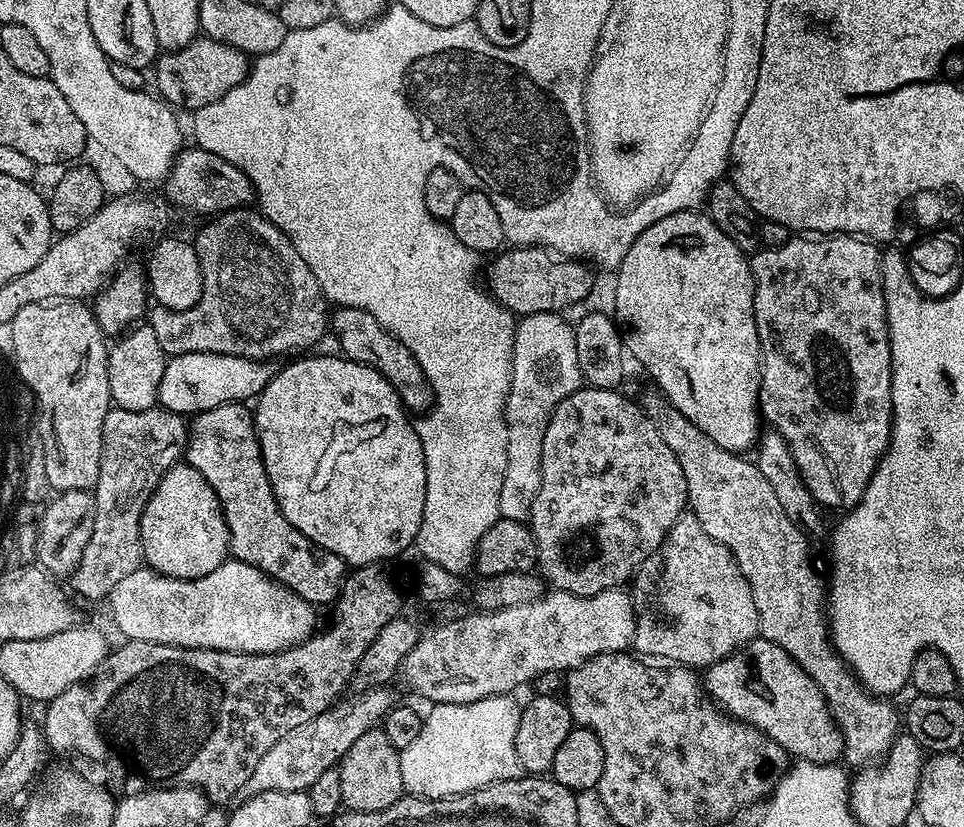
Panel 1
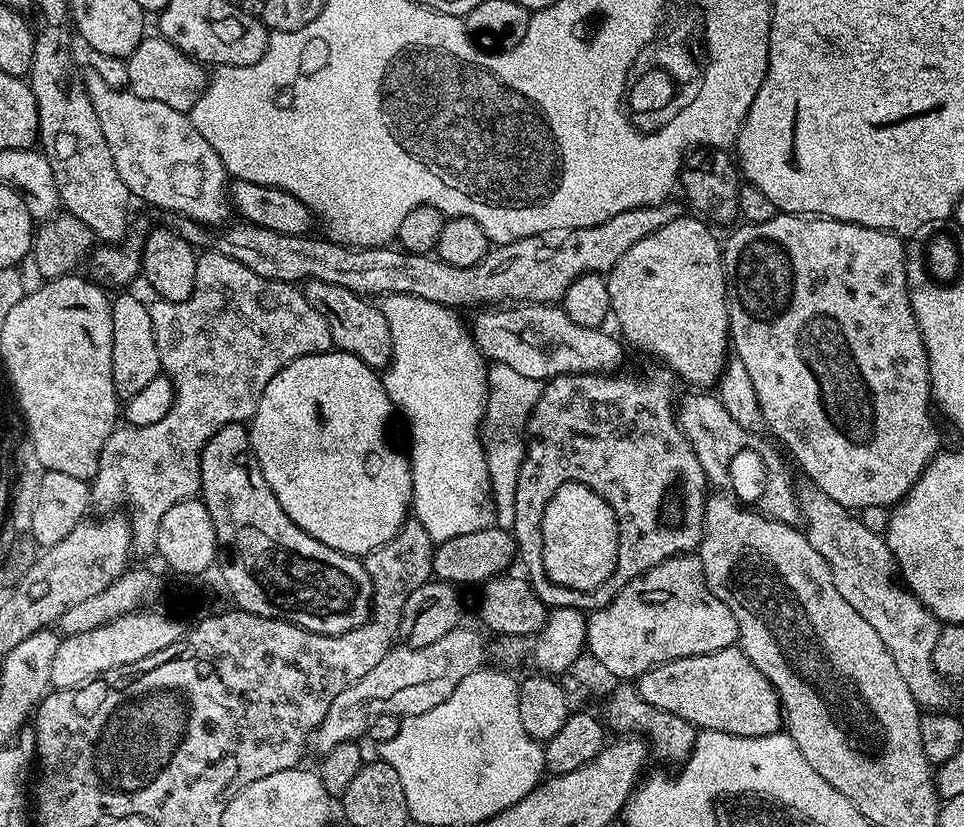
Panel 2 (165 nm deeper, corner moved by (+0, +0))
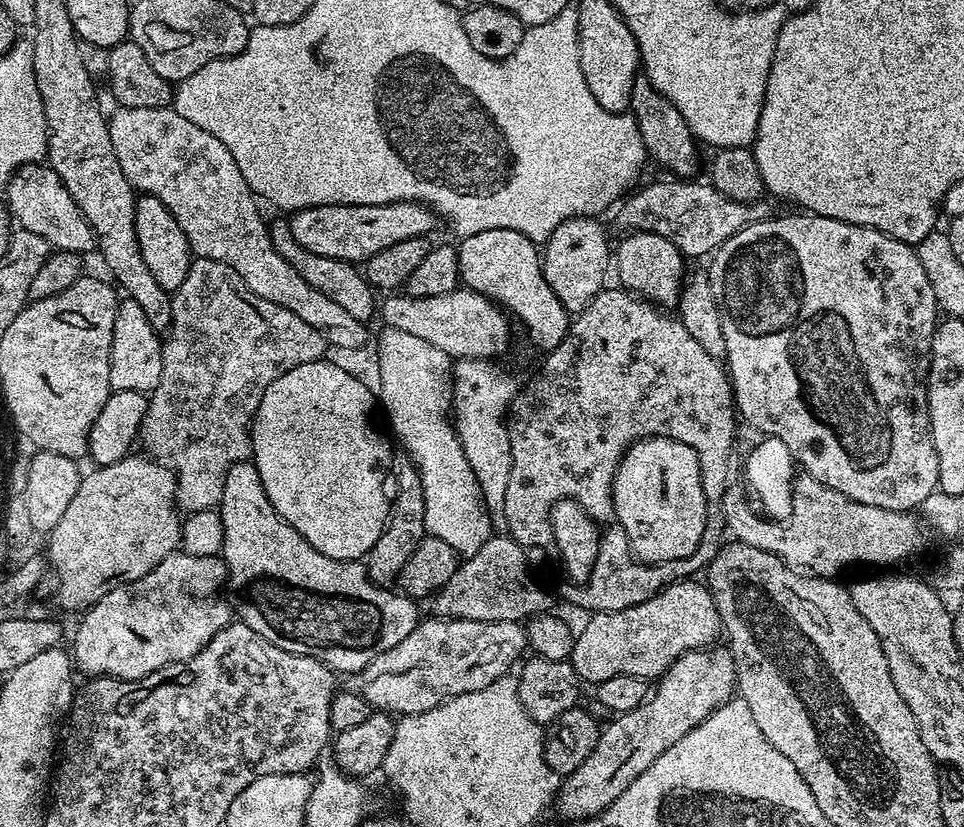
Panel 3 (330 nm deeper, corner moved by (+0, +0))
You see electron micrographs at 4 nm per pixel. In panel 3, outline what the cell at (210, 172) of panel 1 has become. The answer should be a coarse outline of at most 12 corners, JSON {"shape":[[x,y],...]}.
{"shape":[[414,200],[310,204],[287,217],[310,254],[363,265],[427,237],[438,216]]}

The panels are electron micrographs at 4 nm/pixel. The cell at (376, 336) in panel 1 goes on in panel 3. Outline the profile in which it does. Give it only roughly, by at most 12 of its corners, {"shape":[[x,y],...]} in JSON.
{"shape":[[271,221],[274,250],[353,318],[377,315],[377,293],[357,265],[294,242]]}

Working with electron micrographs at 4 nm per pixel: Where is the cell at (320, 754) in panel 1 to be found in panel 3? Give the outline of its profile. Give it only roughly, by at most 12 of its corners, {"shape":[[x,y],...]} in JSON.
{"shape":[[421,619],[362,673],[409,716],[482,690],[526,652],[517,622]]}

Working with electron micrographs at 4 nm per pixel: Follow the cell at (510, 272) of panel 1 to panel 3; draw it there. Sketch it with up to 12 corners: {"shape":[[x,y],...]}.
{"shape":[[696,178],[656,180],[619,205],[621,233],[653,232],[707,257],[767,203]]}

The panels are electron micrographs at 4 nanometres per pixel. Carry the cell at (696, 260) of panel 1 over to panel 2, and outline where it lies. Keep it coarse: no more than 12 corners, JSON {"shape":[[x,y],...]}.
{"shape":[[699,215],[607,273],[629,345],[692,386],[730,359],[722,244]]}

